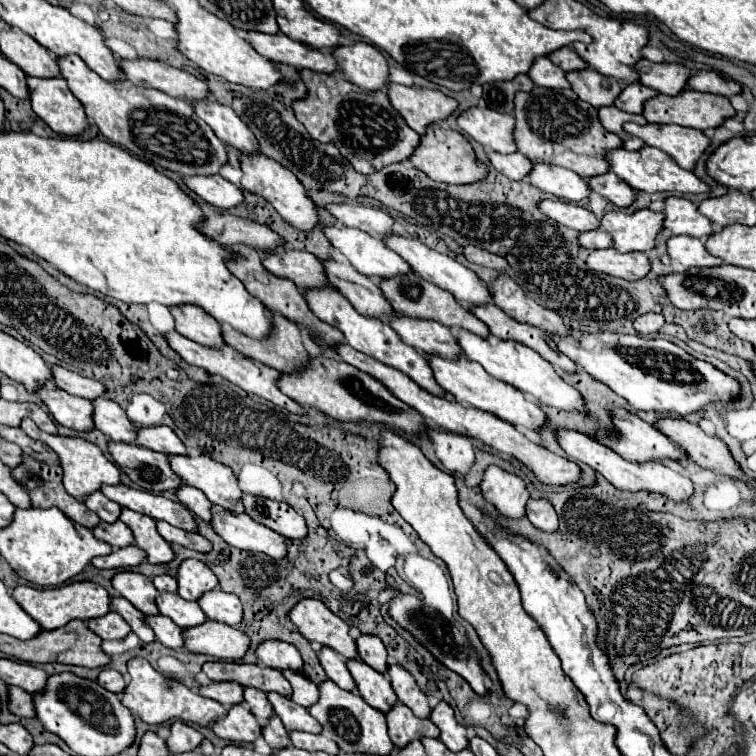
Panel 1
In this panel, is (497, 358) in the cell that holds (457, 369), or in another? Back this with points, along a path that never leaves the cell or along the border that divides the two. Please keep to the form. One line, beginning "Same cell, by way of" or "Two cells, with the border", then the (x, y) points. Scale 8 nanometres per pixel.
Two cells, with the border (464, 355), (469, 360), (474, 360), (481, 364), (491, 376), (514, 386), (517, 390), (521, 390), (528, 399), (532, 399), (540, 405)

